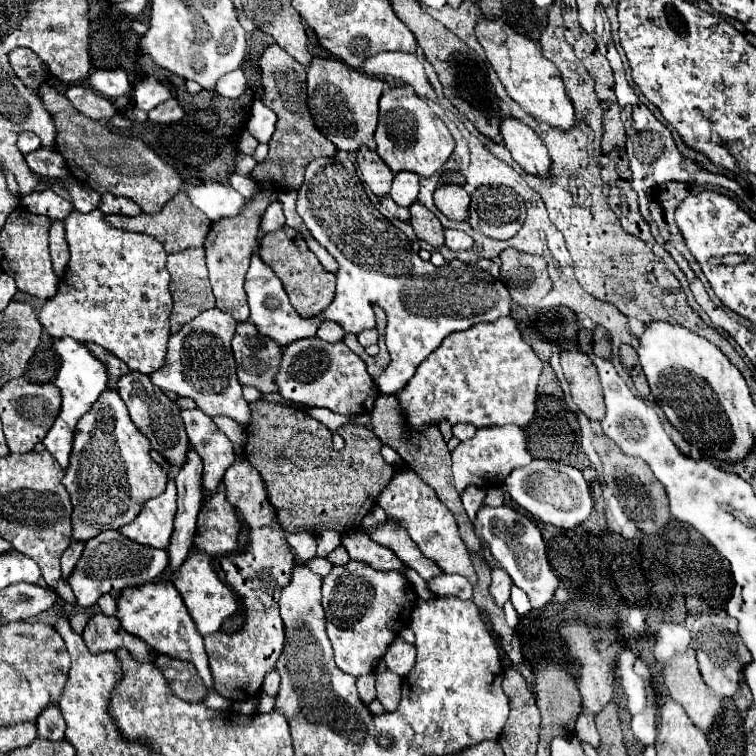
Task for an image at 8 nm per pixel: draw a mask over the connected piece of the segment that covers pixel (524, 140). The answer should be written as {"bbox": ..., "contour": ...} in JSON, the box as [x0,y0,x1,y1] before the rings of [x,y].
{"bbox":[501,118,551,180],"contour":[[[503,118],[501,136],[513,160],[527,172],[543,180],[551,180],[551,156],[543,146],[539,134],[517,118]]]}

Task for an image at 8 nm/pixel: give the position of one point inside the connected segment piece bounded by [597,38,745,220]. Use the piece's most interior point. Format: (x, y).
(654, 157)

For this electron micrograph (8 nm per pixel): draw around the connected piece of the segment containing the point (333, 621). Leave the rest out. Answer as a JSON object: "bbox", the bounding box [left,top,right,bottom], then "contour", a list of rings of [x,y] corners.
{"bbox":[323,560,415,676],"contour":[[[355,560],[345,566],[333,566],[331,574],[323,578],[323,608],[335,664],[353,676],[373,672],[389,642],[409,626],[415,600],[409,580],[399,570],[381,572]]]}

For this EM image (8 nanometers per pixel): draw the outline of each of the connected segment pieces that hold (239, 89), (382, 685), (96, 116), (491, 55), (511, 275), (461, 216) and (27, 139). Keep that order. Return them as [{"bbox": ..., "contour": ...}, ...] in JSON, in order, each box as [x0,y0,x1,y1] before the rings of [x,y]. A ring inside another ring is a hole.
[{"bbox":[215,68,249,98],"contour":[[[239,68],[239,70],[233,70],[231,74],[223,76],[223,78],[217,82],[215,92],[221,94],[221,96],[225,96],[225,98],[239,98],[247,88],[249,88],[249,84],[247,84],[245,72]]]},{"bbox":[377,670,401,712],"contour":[[[381,670],[377,674],[377,700],[387,712],[393,712],[401,700],[401,678],[391,670]]]},{"bbox":[67,86,117,120],"contour":[[[69,86],[67,98],[83,116],[89,116],[93,120],[109,120],[117,112],[115,104],[109,98],[87,86]]]},{"bbox":[477,20,575,130],"contour":[[[479,20],[477,28],[477,40],[485,48],[487,60],[491,62],[493,70],[497,72],[499,80],[503,82],[507,94],[537,122],[543,122],[551,128],[559,130],[571,130],[575,126],[575,108],[571,106],[571,100],[567,98],[567,90],[563,86],[561,74],[557,66],[547,60],[539,46],[511,30],[503,20]]]},{"bbox":[501,248,553,306],"contour":[[[507,248],[501,258],[501,282],[507,286],[511,298],[521,306],[535,306],[553,288],[547,264],[541,256],[525,254]]]},{"bbox":[433,186,471,222],"contour":[[[441,186],[433,194],[435,206],[455,222],[463,222],[469,216],[469,202],[471,196],[461,188],[461,186]]]},{"bbox":[17,132,41,154],"contour":[[[21,132],[19,138],[17,138],[17,148],[23,152],[23,154],[29,154],[37,148],[41,148],[41,140],[37,134],[33,132]]]}]

